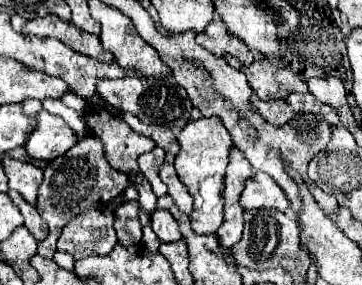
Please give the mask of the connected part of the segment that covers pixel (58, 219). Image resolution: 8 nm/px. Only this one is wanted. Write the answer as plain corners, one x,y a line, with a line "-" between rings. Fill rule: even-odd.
88,135
86,139
80,139
68,153
56,157
54,161
48,163
48,167
44,169
44,181
38,189
38,203
36,209
40,213
40,217
48,223
48,237
38,243
38,255
42,255
44,259
52,259
54,251
56,251
56,241
62,233
62,227
76,217
78,213
90,209
90,207
100,207
100,205
108,205
110,199
122,195
122,191
128,187
128,177
116,169
112,169
112,165
108,165
108,161
104,159
104,151
100,149
100,143
-
80,151
84,151
86,155
86,163
78,163
78,155

